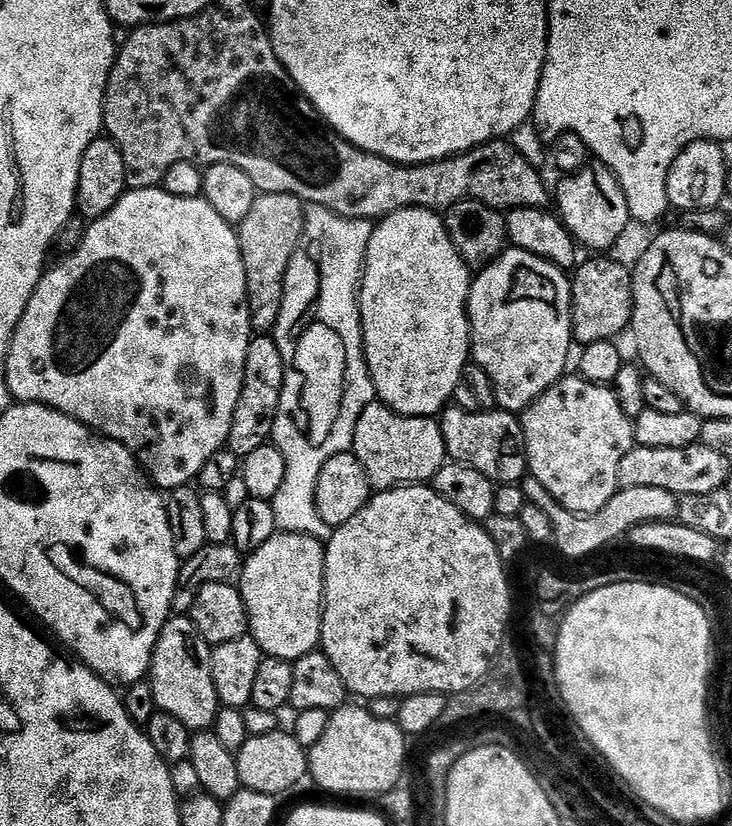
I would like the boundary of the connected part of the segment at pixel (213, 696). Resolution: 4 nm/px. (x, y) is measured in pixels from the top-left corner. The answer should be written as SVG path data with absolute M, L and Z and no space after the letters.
M176 614L165 622L152 658L156 661L150 669L152 700L157 704L155 707L172 715L188 729L215 725L216 714L222 705L218 690L214 690L212 648L202 634L198 634L198 626L194 626L187 615Z

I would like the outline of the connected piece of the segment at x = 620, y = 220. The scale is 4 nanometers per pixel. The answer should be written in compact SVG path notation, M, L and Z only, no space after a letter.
M603 166L581 167L573 171L557 188L554 188L554 204L557 204L558 215L576 237L581 245L593 248L593 253L604 254L624 236L632 215L628 209L628 199L624 188L611 170Z

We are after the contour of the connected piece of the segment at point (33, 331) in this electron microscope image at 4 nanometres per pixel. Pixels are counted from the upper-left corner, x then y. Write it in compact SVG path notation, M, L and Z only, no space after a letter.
M160 186L133 188L124 193L114 210L87 225L82 246L70 259L61 260L58 266L52 267L40 277L40 284L34 290L8 347L8 391L11 399L21 404L44 404L109 440L125 444L157 489L171 490L191 485L199 477L202 466L206 466L212 455L227 445L234 410L242 394L246 370L244 355L254 335L237 229L227 224L222 214L218 214L218 210L201 197L174 198L174 194L165 192Z

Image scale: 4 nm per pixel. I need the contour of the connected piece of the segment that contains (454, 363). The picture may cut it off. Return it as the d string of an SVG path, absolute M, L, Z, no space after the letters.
M403 208L383 217L373 227L372 237L364 255L364 275L360 282L360 329L364 335L364 361L368 363L368 373L376 391L376 400L392 408L403 416L427 416L436 418L449 407L456 395L456 387L462 378L464 368L470 362L472 350L472 327L468 325L468 291L472 289L473 273L458 254L450 238L444 217L430 208Z

